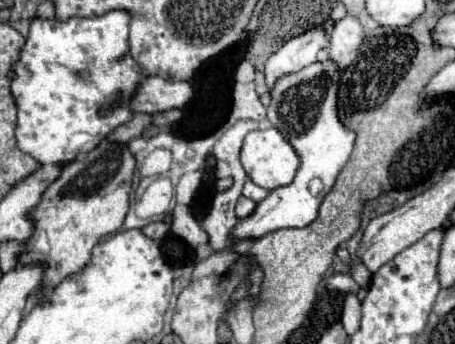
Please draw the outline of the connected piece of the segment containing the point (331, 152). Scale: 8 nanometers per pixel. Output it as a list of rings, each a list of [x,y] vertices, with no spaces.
[[[331,60],[313,62],[295,74],[287,74],[287,78],[279,78],[271,88],[267,120],[291,142],[301,164],[291,184],[271,190],[249,218],[239,220],[233,230],[235,240],[257,240],[279,228],[303,228],[317,218],[317,210],[335,184],[339,170],[349,160],[355,142],[355,132],[339,122],[337,92],[341,74],[343,70]]]

